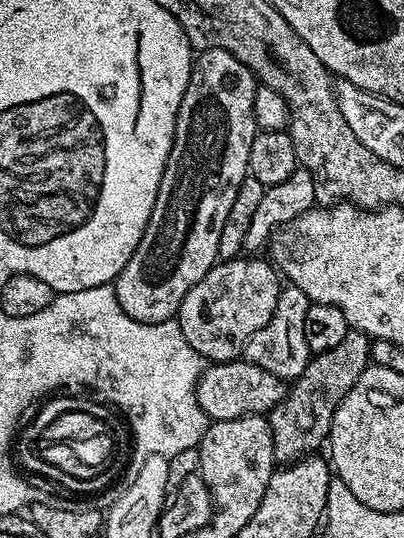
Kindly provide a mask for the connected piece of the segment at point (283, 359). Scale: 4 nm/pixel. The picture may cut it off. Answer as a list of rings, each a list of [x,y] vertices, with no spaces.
[[[286,284],[282,288],[279,299],[275,303],[275,311],[271,319],[255,335],[245,340],[244,360],[255,363],[255,367],[263,367],[263,371],[271,371],[271,375],[282,379],[296,379],[305,370],[311,356],[307,347],[307,311],[310,300],[299,287]]]

